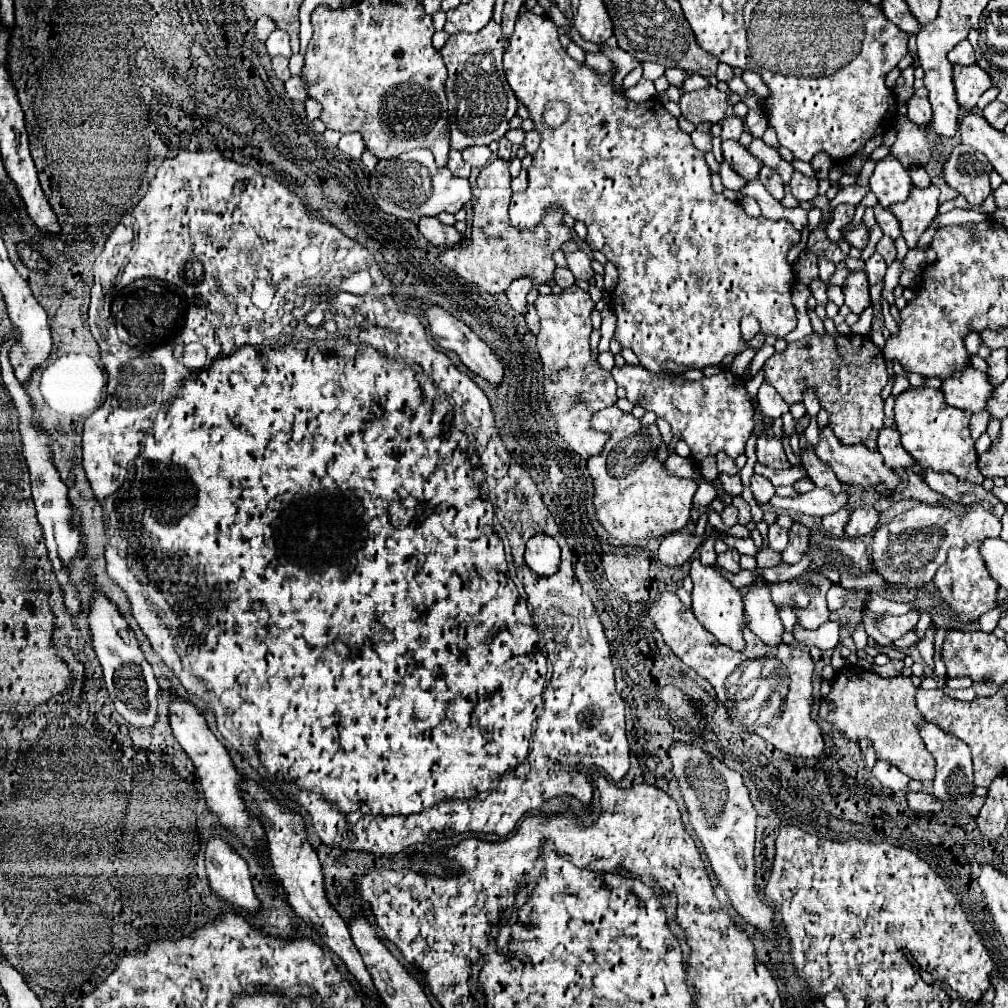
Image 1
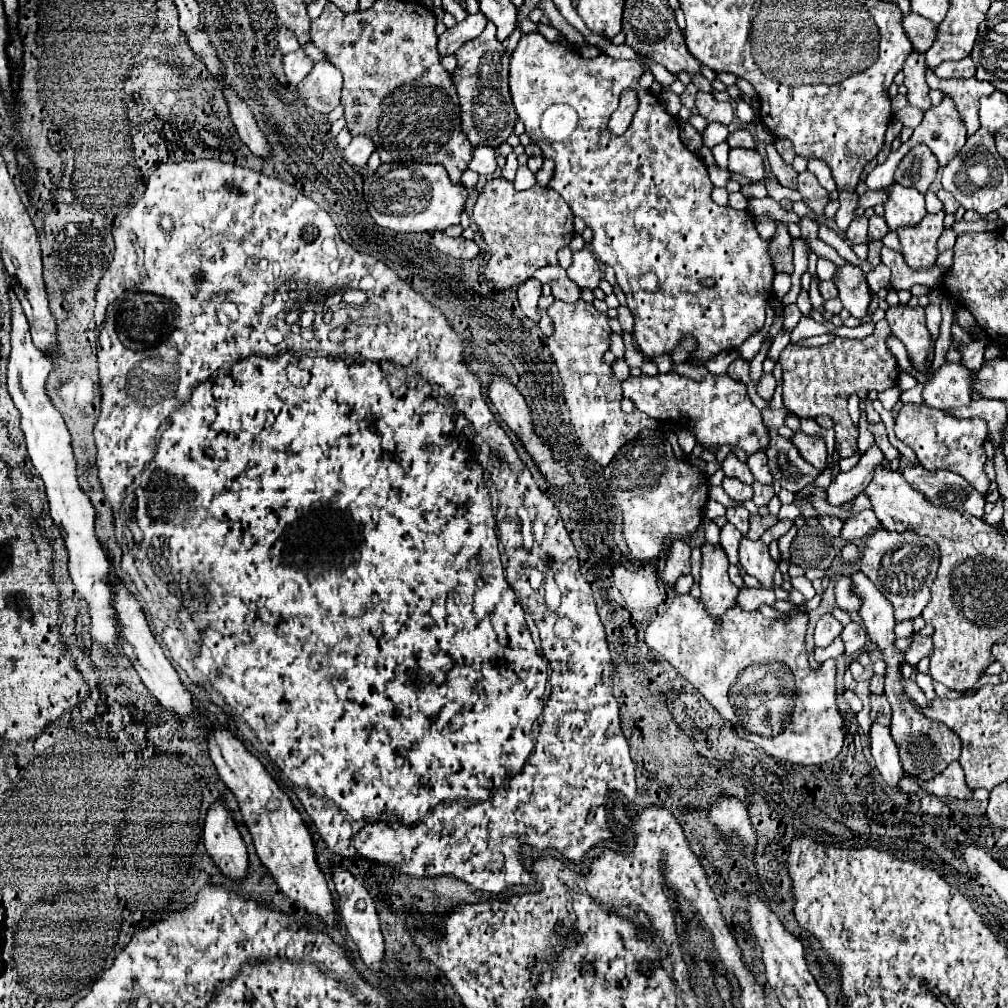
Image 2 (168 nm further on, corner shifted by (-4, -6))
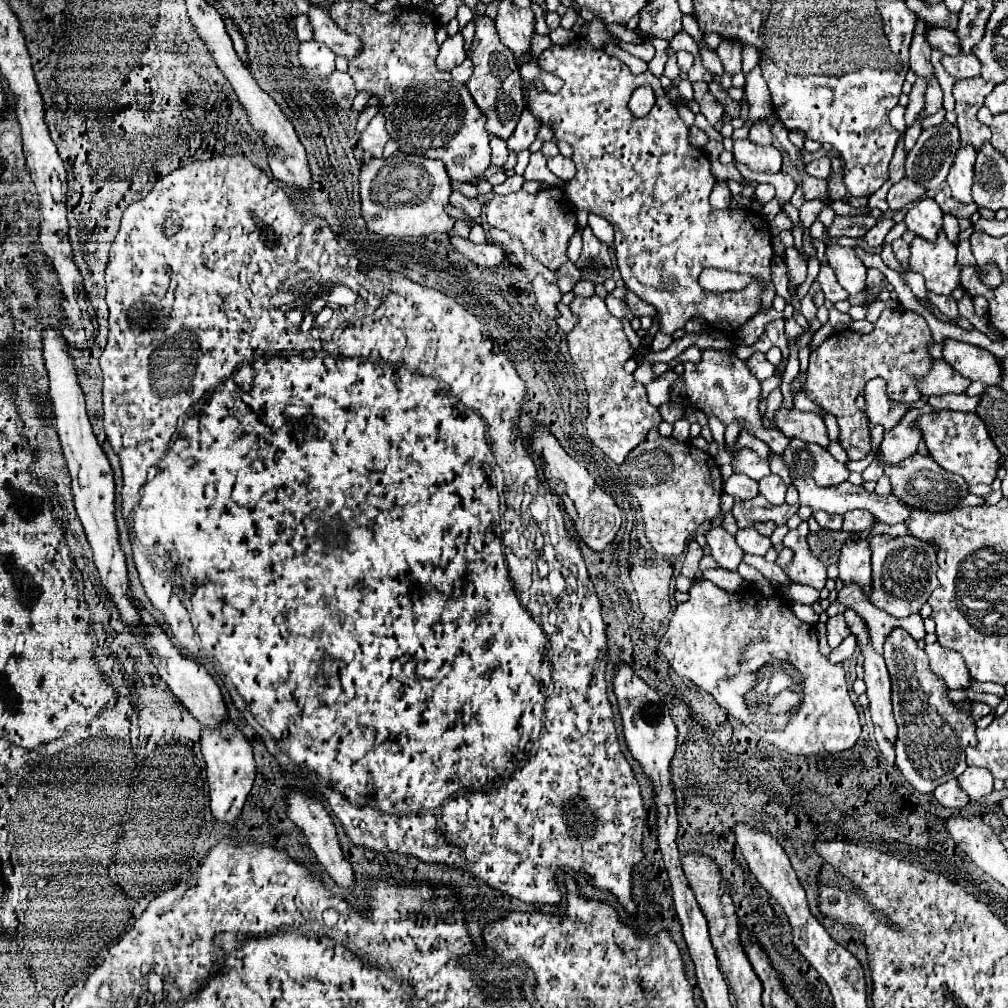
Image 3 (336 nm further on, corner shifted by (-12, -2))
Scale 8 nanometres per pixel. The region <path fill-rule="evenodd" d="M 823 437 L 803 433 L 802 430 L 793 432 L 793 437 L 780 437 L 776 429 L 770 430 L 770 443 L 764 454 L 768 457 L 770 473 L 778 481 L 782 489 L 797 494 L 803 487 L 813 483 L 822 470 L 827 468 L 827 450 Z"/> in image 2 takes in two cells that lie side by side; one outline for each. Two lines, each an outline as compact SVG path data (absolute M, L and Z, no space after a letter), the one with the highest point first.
M776 429L770 430L770 443L764 454L768 457L771 475L780 483L782 489L794 494L821 475L822 470L806 461L790 438L780 437Z
M802 430L793 432L793 437L790 437L791 443L795 445L802 457L806 459L816 469L824 470L826 465L827 450L823 437L815 434L810 435L803 433Z

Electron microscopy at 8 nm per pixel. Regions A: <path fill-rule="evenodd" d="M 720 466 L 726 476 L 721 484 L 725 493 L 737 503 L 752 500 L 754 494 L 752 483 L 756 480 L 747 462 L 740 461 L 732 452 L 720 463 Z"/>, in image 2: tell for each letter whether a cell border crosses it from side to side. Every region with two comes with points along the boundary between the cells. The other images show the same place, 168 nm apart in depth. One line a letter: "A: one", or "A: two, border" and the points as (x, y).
A: two, border (726, 476), (738, 478), (751, 485)

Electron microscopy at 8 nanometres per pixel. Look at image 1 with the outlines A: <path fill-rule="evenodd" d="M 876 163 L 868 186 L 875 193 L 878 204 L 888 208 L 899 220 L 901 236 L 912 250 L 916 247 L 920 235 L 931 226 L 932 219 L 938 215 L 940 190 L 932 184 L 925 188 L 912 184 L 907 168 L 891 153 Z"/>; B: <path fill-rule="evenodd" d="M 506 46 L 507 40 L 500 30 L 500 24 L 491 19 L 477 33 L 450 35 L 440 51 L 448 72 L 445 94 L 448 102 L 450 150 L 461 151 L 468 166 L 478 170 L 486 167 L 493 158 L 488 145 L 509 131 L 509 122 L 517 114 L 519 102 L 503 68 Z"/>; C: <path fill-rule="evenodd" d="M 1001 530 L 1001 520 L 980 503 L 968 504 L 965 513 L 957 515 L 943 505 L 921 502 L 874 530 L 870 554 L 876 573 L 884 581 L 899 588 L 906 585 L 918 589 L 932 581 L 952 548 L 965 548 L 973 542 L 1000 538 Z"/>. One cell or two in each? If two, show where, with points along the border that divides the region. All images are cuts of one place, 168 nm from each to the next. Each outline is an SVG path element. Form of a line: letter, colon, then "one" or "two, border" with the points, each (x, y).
A: two, border (912, 184), (907, 197), (900, 202), (893, 202), (888, 208)
B: two, border (487, 146), (471, 145), (460, 150)
C: one

